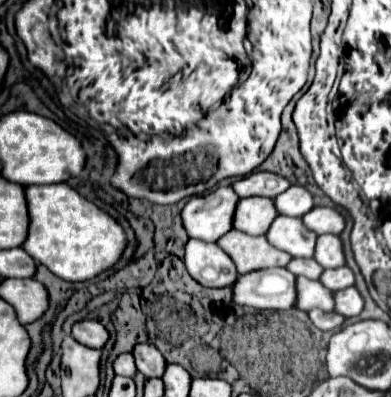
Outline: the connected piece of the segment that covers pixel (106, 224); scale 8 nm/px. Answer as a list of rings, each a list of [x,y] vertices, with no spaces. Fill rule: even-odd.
[[[68,184],[28,186],[26,200],[30,210],[30,234],[22,248],[56,276],[68,282],[92,280],[122,258],[128,246],[124,228],[116,222],[116,218],[80,196]]]

